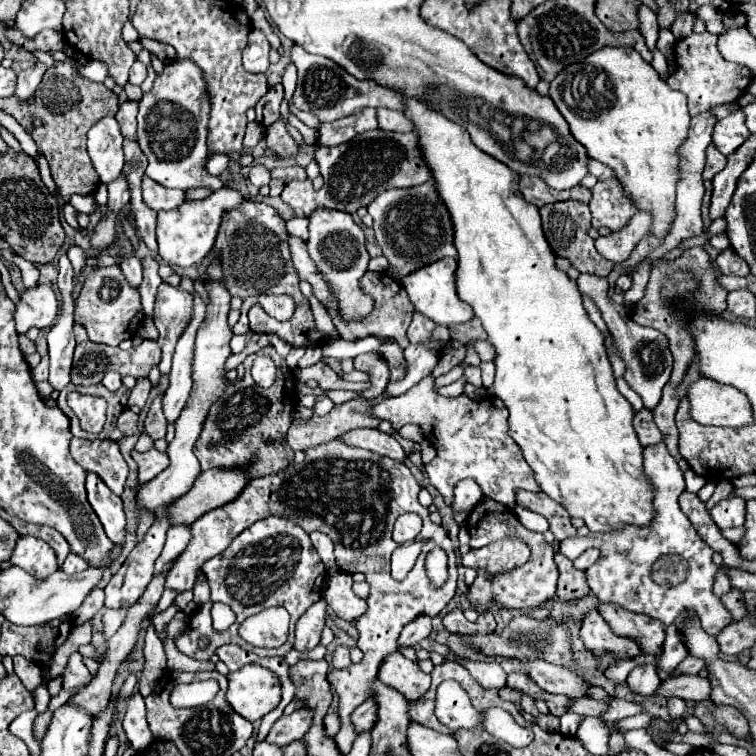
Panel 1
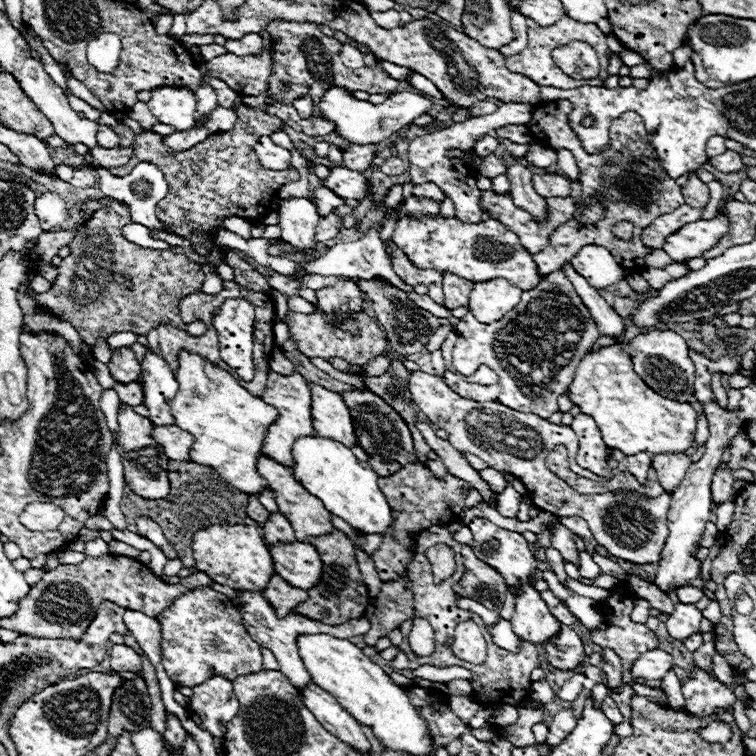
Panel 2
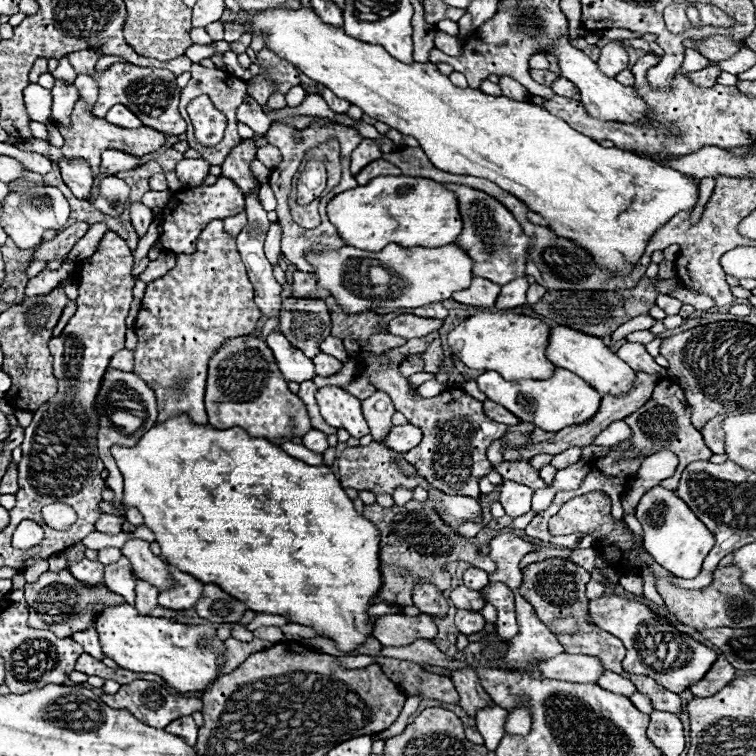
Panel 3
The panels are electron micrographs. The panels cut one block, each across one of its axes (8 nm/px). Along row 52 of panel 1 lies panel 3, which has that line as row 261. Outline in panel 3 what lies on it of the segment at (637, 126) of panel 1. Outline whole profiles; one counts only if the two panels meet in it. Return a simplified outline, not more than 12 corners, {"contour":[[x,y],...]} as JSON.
{"contour":[[268,10],[250,34],[628,276],[698,186],[530,102]]}

